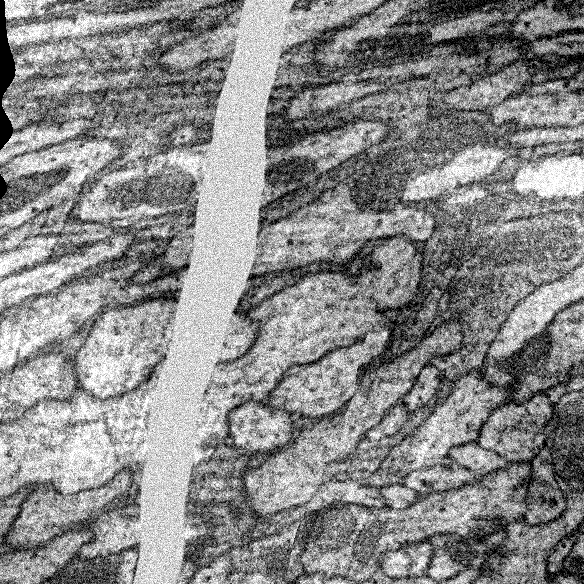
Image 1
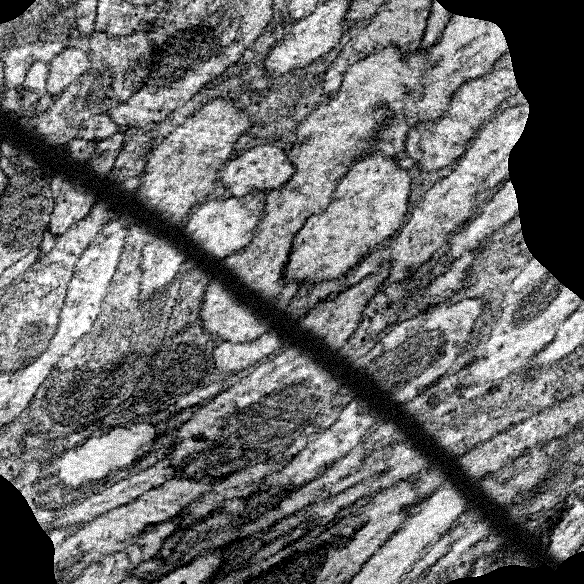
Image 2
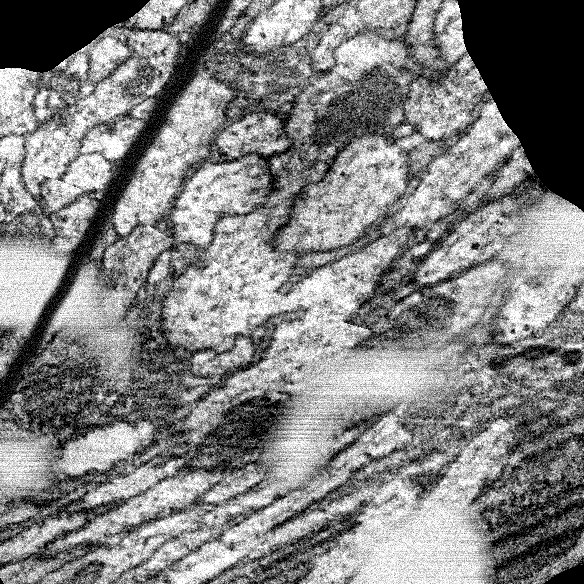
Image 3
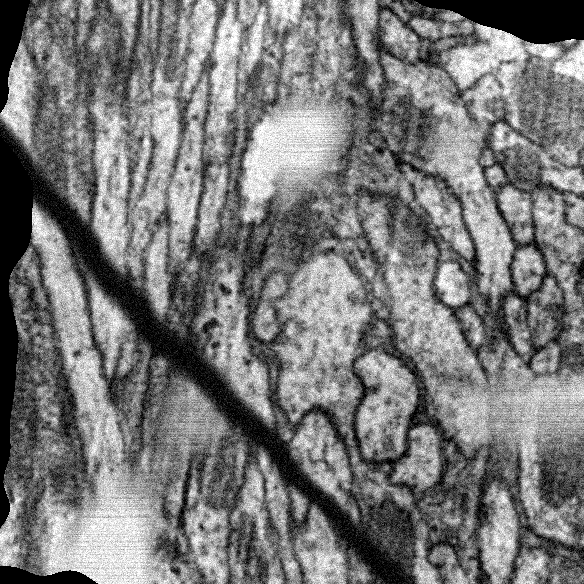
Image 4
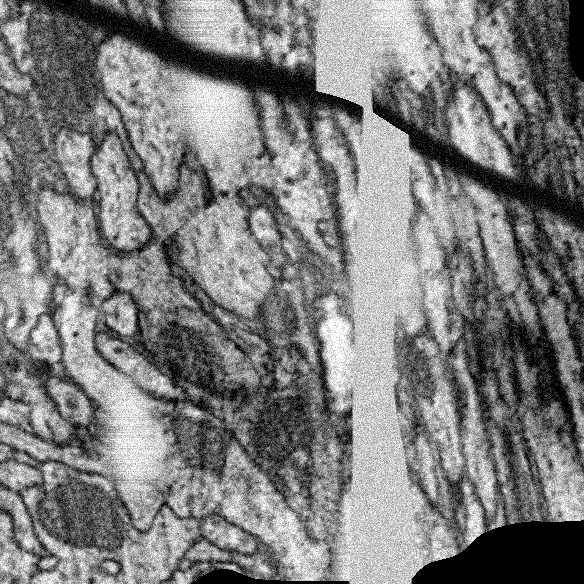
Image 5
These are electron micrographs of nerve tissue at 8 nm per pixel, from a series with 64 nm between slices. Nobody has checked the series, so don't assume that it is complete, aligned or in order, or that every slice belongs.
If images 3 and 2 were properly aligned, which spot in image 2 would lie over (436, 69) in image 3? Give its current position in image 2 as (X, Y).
(439, 95)

